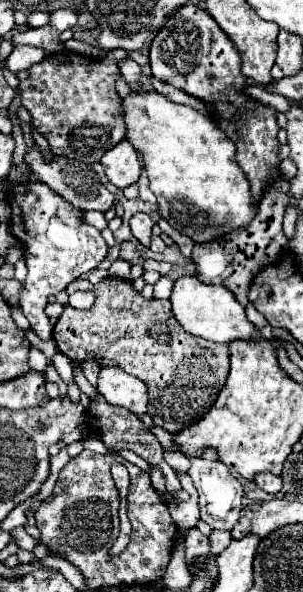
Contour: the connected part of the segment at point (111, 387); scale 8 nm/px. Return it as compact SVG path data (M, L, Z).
M102 367L98 373L96 389L110 405L126 407L136 415L142 415L148 409L146 385L120 367Z

